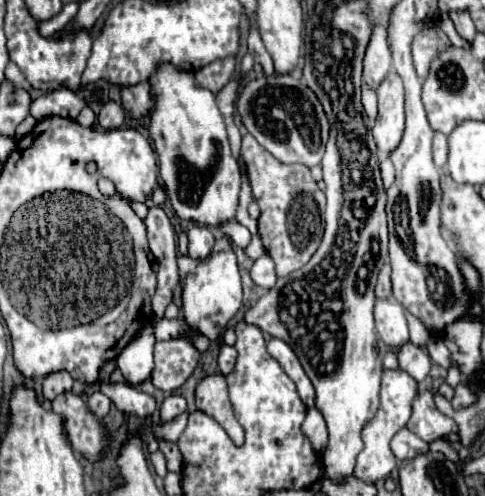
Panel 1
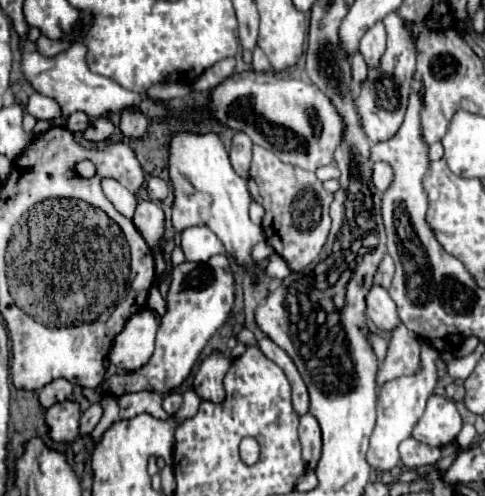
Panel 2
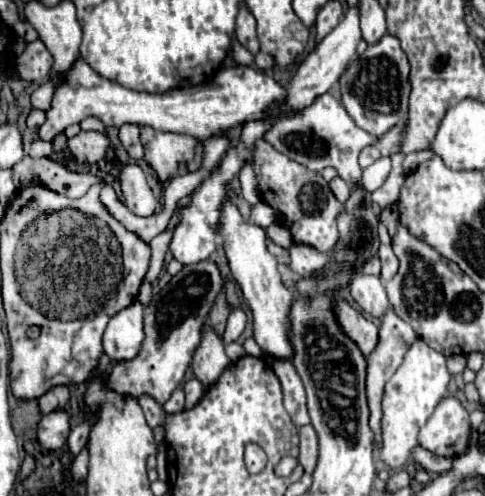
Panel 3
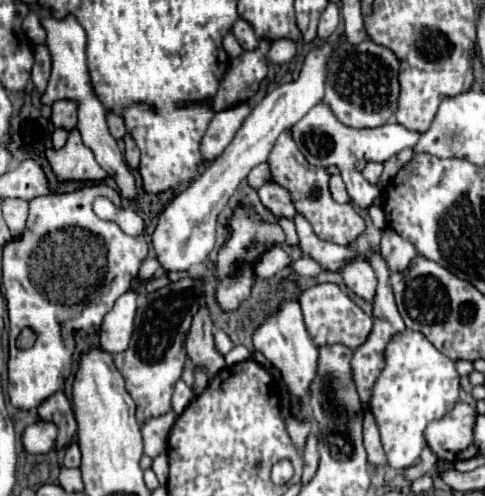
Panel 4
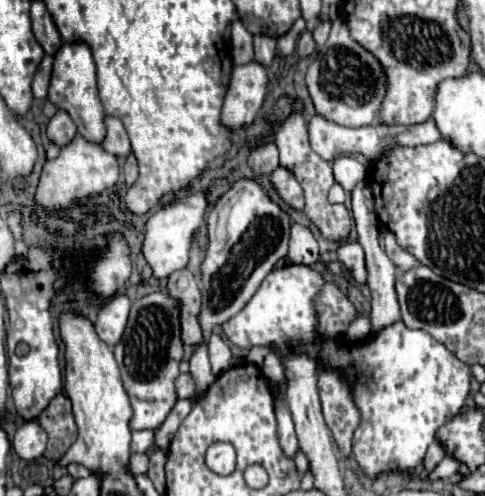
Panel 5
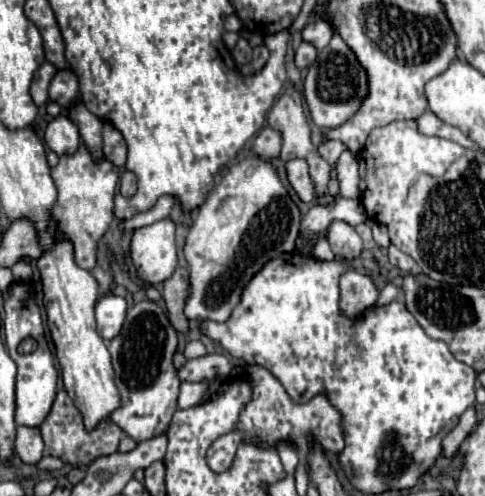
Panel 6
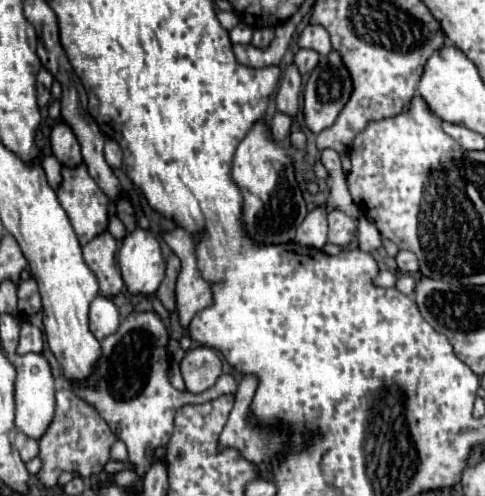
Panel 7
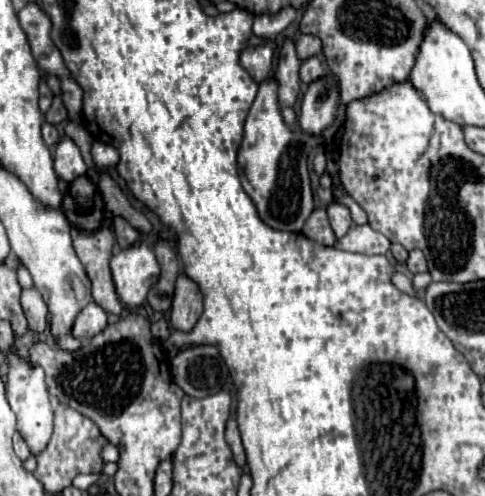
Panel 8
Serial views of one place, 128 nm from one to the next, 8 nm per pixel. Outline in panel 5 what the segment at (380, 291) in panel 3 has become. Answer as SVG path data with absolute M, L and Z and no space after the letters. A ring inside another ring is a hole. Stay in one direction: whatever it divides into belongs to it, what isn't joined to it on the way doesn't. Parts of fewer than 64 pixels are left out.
M340 242L338 260L352 272L358 282L366 282L366 266L364 266L364 250L358 242Z

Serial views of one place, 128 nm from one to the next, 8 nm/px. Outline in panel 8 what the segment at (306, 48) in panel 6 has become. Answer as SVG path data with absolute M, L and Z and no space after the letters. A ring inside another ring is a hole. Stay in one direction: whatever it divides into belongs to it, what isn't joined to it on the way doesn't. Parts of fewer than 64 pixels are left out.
M312 56L312 58L302 62L302 68L300 68L300 80L302 82L312 84L312 82L320 80L324 74L326 72L324 72L324 68L322 68L322 64L320 64L320 60L316 56Z

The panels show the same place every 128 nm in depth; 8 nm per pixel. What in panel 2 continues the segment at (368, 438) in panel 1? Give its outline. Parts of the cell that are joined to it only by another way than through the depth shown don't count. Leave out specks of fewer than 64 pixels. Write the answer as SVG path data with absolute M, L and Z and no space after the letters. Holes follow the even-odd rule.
M422 344L418 372L390 380L380 390L380 394L378 394L378 420L376 420L376 428L372 432L370 450L368 450L368 462L372 464L372 470L388 472L394 466L398 466L398 462L400 462L400 452L398 452L400 442L412 436L416 422L424 414L428 398L436 392L436 384L438 384L436 362L438 360L440 360L440 352L436 348L432 348L430 344Z

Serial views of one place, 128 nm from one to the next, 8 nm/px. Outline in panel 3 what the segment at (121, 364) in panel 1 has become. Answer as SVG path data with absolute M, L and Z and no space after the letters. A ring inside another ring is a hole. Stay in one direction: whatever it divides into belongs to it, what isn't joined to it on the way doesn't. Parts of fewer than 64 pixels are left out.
M134 300L128 308L114 314L104 332L104 352L112 360L130 360L140 350L140 340L144 340L144 306Z

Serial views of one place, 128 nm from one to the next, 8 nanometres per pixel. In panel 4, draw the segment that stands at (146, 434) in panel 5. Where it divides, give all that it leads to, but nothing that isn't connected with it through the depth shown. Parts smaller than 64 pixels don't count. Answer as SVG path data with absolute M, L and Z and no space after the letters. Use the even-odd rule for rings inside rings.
M168 412L164 416L158 416L158 418L152 418L148 420L144 426L142 426L142 440L144 440L144 454L148 454L150 458L158 456L160 452L167 449L168 434L170 434L170 428L176 420L176 412Z

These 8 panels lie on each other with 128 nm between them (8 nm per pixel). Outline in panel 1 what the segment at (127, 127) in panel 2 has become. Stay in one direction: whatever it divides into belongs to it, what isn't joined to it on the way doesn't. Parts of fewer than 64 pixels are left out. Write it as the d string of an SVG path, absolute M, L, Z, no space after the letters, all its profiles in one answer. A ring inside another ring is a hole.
M140 82L136 86L122 88L122 106L128 108L128 114L132 118L142 118L150 114L150 110L154 108L154 102L156 98L148 82Z

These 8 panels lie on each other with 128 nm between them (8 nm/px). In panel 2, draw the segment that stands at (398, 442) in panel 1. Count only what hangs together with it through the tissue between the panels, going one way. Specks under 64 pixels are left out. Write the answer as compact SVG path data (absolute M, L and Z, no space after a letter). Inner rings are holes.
M408 438L400 444L400 458L408 468L420 468L420 466L434 466L442 460L440 448L432 448L428 444L420 444L414 438Z

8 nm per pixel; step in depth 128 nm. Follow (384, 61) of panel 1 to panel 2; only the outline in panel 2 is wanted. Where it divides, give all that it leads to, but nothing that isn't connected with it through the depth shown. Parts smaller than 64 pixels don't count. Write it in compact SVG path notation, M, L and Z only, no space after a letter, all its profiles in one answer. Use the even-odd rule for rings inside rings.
M376 22L360 40L360 52L366 60L368 66L376 66L380 56L384 54L386 48L386 30L382 22Z

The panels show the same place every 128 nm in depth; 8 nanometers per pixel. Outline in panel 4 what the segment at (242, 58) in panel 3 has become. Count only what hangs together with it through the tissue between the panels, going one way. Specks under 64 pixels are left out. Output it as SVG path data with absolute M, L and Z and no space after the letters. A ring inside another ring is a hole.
M228 32L228 34L224 36L224 50L226 50L228 56L232 56L232 58L236 58L236 56L242 54L242 48L240 48L240 44L236 42L236 38L232 36L232 32Z

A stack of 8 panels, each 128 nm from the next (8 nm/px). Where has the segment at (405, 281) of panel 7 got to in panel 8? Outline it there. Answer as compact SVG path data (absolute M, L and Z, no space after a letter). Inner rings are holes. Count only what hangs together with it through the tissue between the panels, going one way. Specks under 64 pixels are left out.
M429 272L416 274L412 279L412 285L418 294L424 293L426 287L432 282Z

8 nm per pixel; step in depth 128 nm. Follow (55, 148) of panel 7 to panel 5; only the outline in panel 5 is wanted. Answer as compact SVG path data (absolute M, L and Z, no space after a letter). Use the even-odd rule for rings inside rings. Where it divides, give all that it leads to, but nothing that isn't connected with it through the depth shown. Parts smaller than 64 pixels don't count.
M58 110L54 114L54 118L50 118L50 122L48 122L48 130L46 130L48 140L54 142L56 146L64 148L66 144L70 144L74 134L76 134L76 126L74 126L72 118L66 112Z

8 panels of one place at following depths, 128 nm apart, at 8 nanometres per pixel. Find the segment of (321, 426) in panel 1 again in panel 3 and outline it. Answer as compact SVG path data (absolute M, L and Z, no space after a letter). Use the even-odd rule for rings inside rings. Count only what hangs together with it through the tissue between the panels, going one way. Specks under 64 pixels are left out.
M312 426L300 428L300 458L298 462L302 464L306 474L312 474L316 468L318 460L318 438Z

